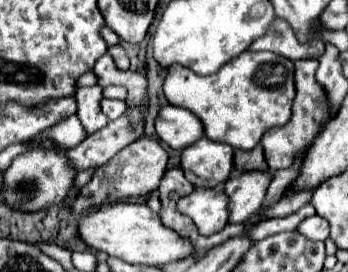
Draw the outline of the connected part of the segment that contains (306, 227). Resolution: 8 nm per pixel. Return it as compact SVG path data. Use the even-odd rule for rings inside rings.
M314 215L314 217L304 219L296 227L296 231L300 235L304 235L306 239L310 239L310 241L326 241L328 239L328 221L320 215Z

